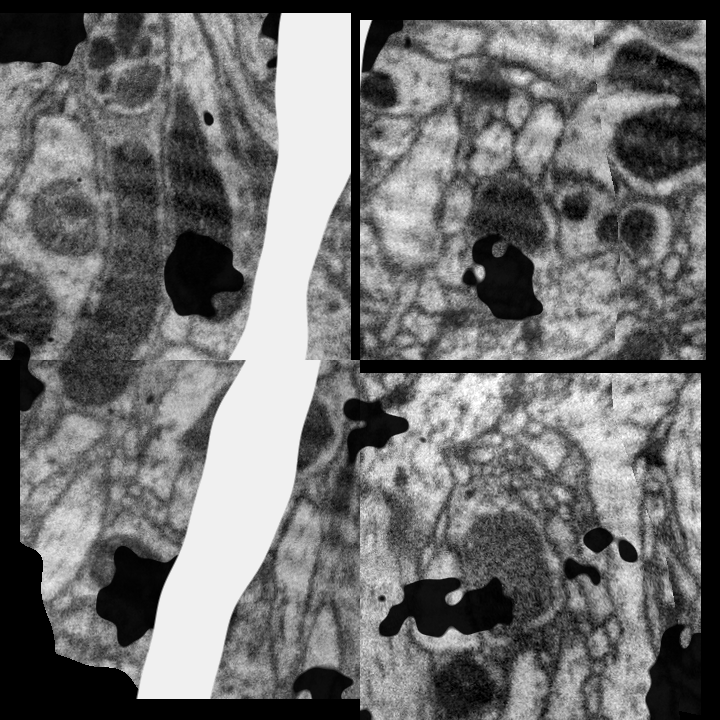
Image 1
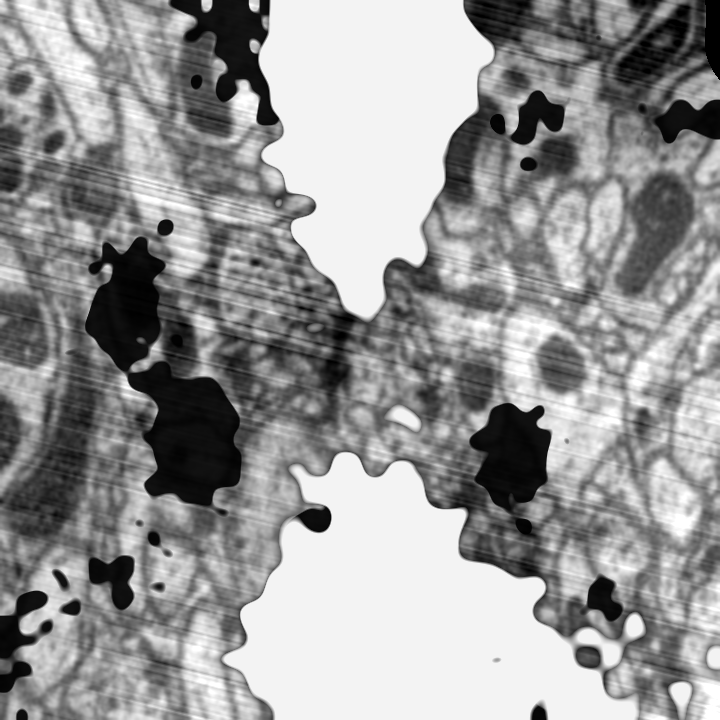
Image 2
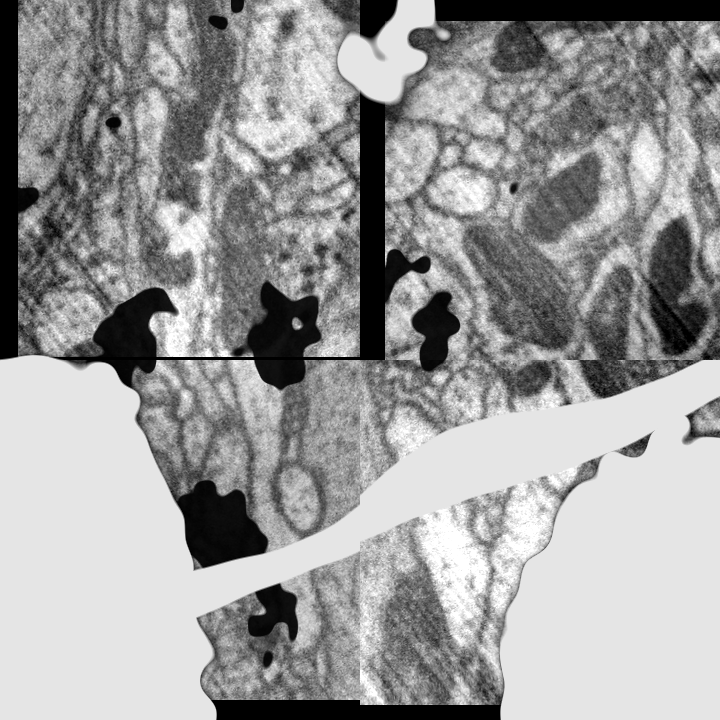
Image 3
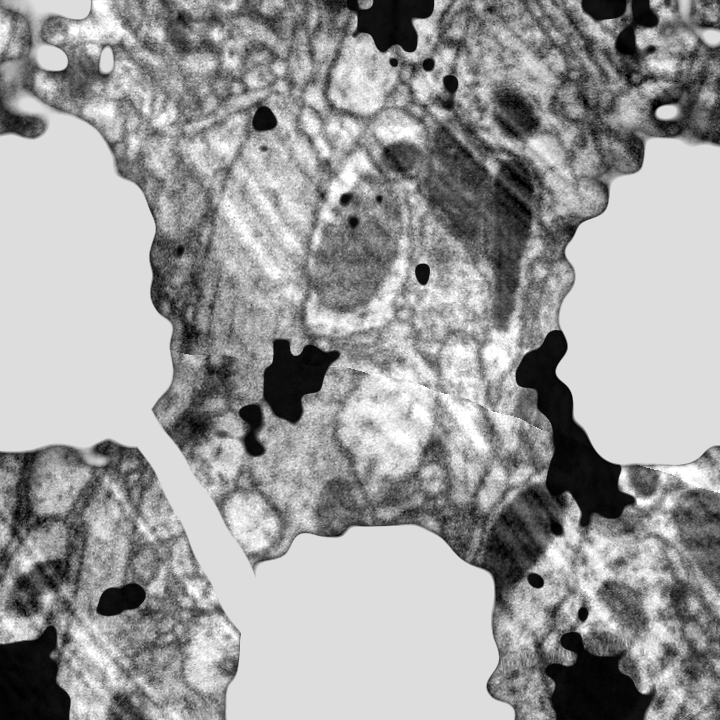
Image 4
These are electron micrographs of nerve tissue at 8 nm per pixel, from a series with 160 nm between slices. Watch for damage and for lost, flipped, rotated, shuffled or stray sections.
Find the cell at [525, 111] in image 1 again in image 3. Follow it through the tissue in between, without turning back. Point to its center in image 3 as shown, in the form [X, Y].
[479, 154]

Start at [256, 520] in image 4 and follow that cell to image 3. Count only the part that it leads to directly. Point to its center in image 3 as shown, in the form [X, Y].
[299, 496]

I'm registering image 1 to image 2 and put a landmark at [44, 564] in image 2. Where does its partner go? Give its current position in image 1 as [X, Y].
[92, 437]

